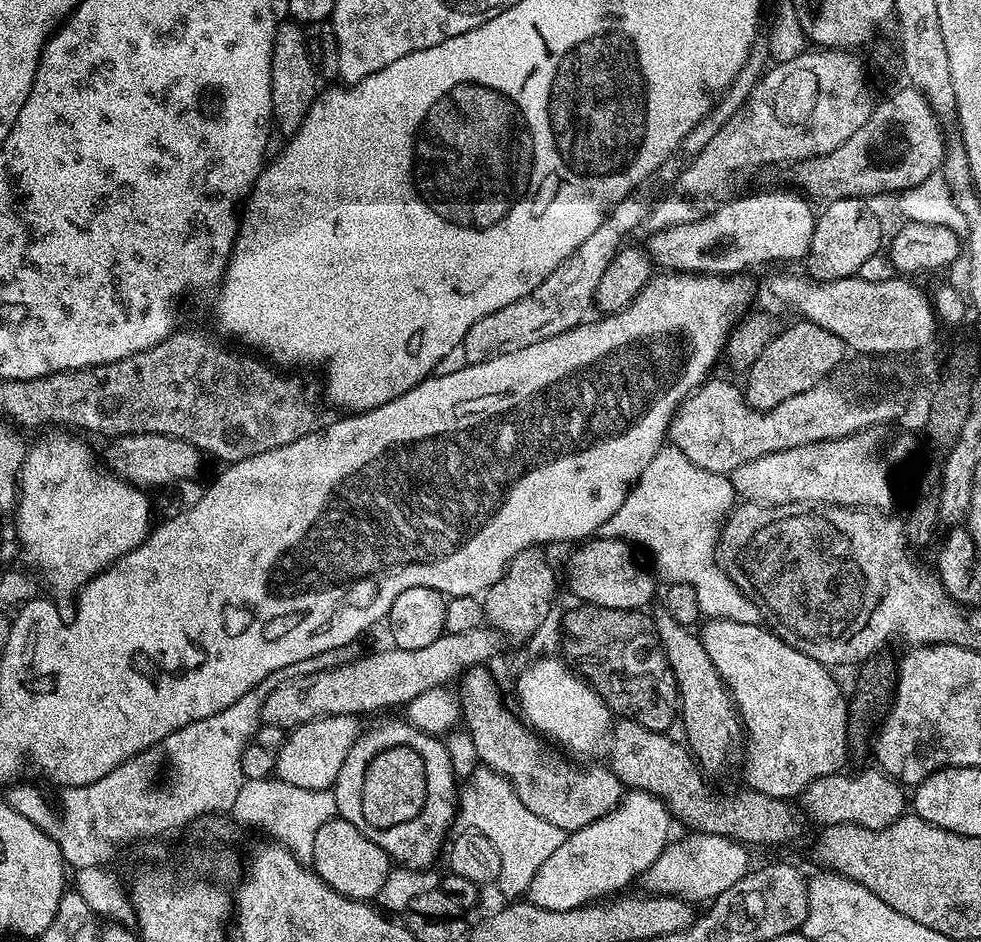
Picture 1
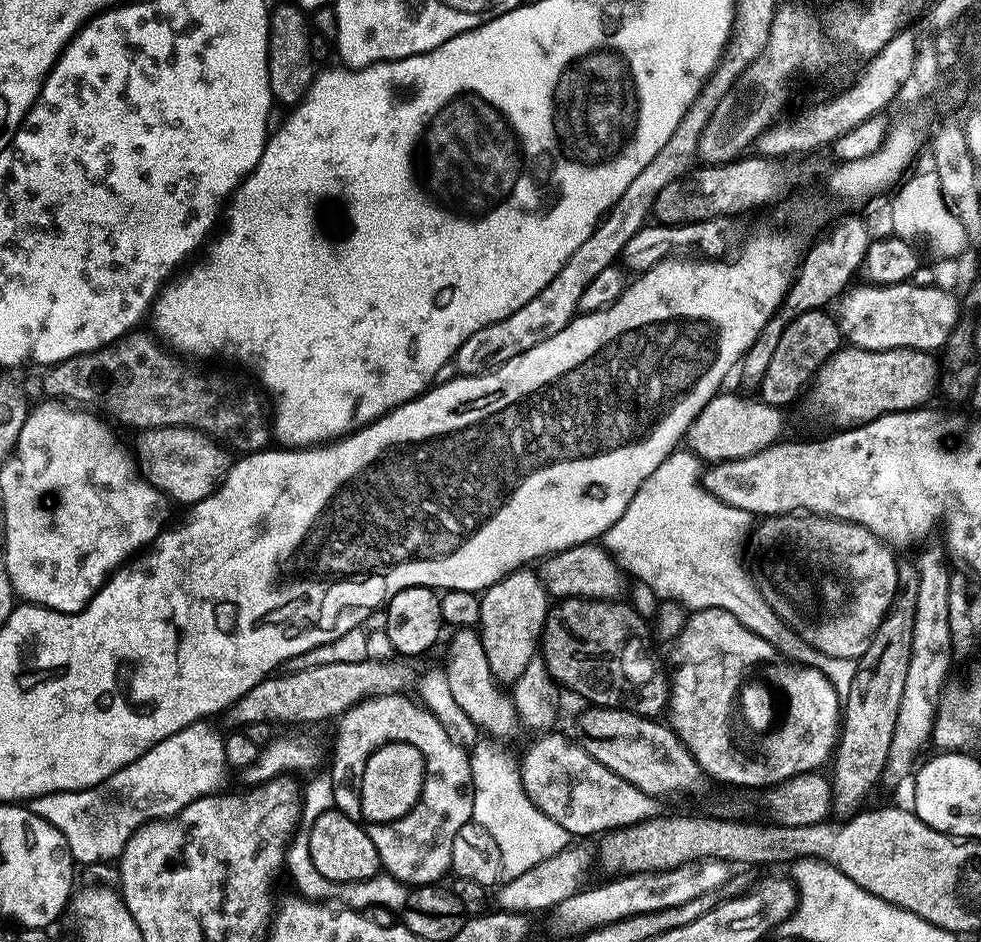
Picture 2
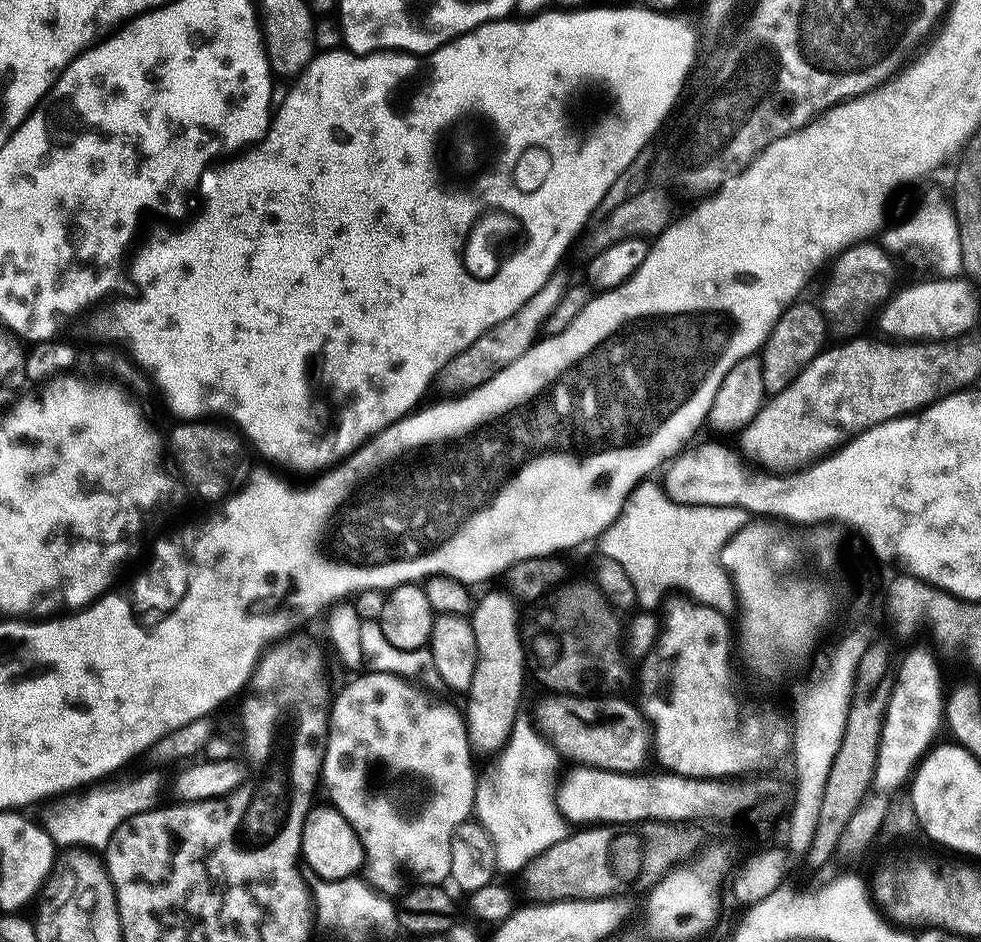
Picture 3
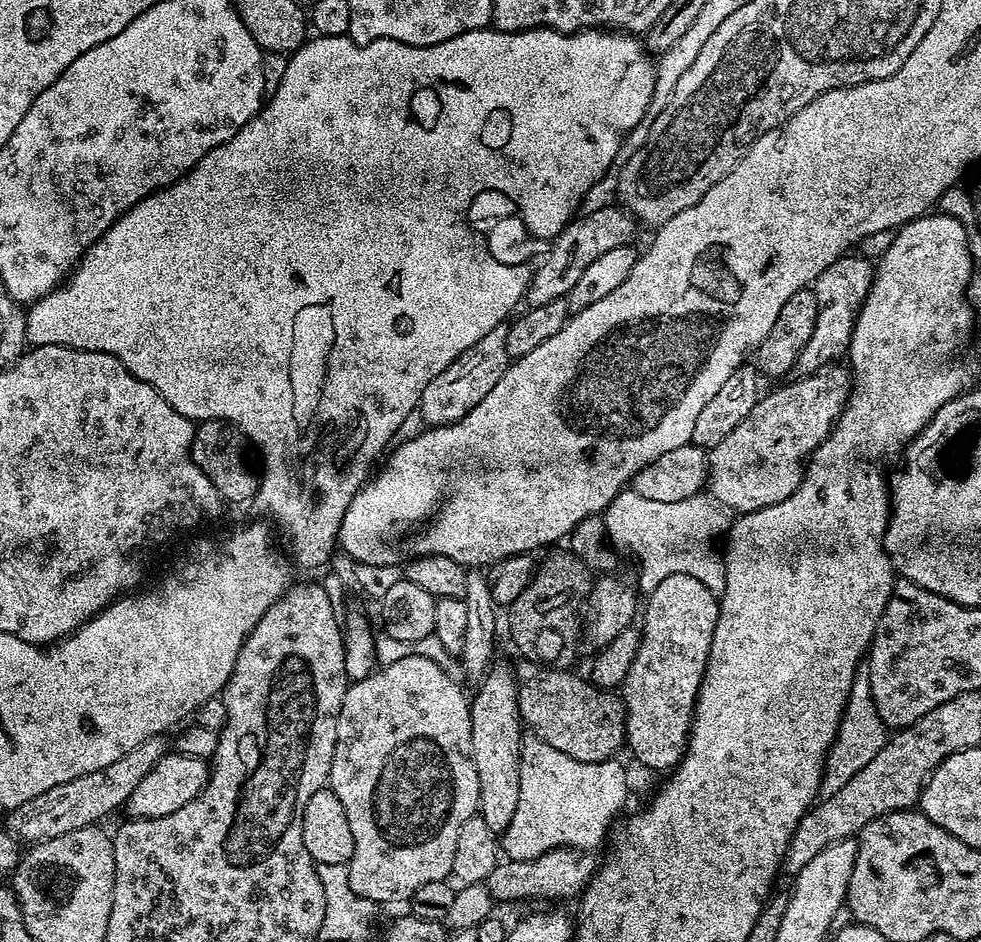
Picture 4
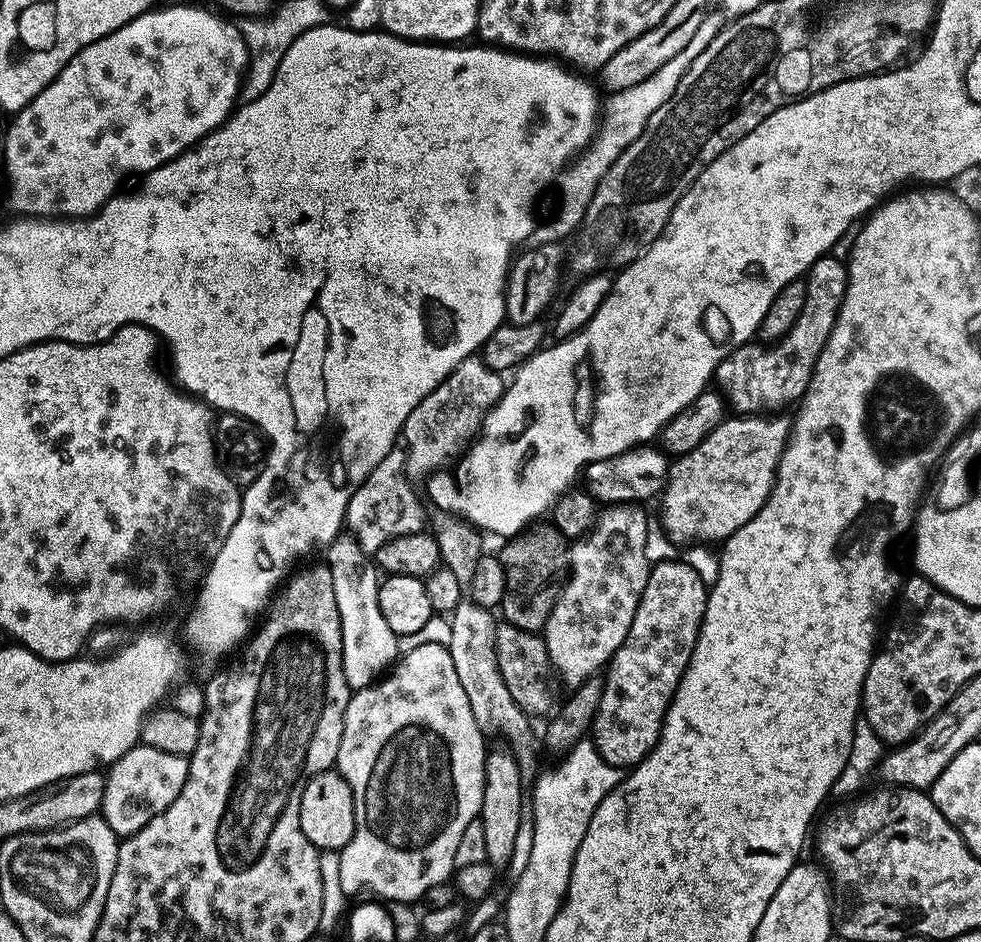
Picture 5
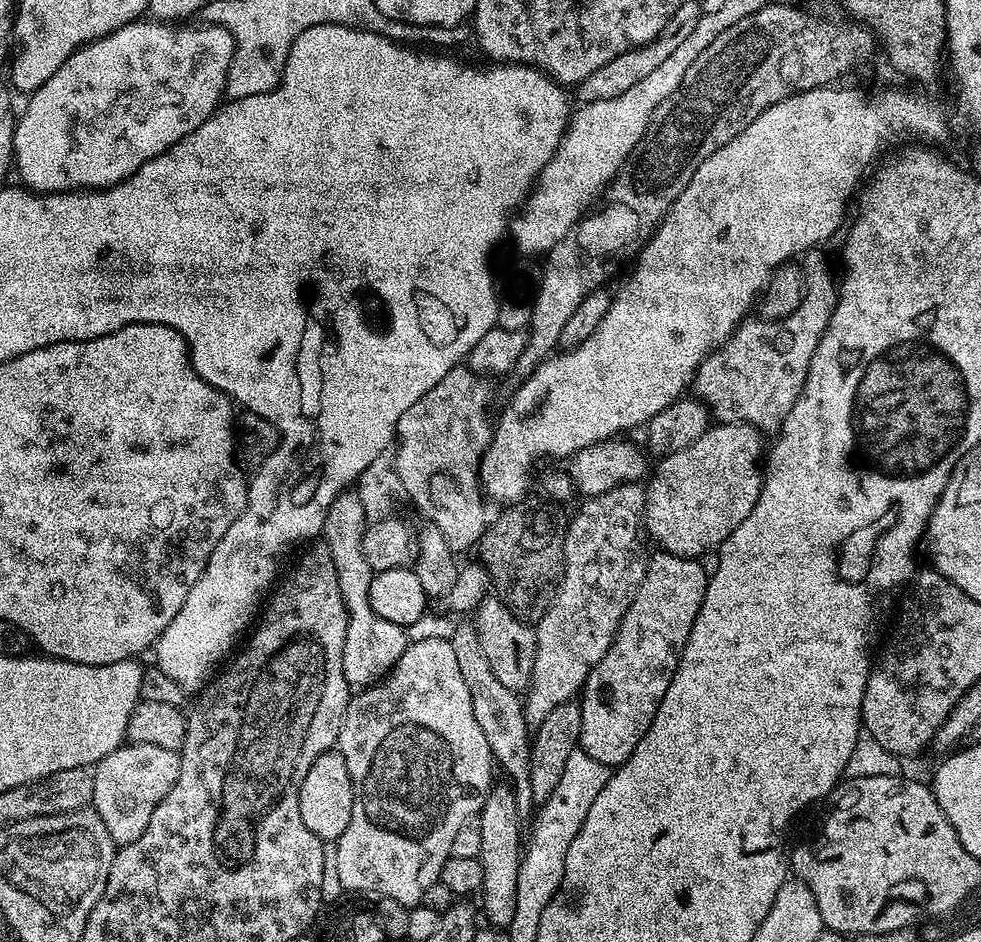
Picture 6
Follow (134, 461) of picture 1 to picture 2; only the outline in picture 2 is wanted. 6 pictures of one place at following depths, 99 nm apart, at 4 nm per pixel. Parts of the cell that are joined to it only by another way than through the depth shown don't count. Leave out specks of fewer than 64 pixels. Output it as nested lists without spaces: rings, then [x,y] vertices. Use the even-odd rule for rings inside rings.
[[[145,428],[139,436],[138,463],[144,479],[149,480],[159,492],[163,492],[169,501],[176,503],[177,500],[183,506],[197,504],[215,492],[234,463],[234,456],[231,456],[233,453],[221,441],[197,428]]]

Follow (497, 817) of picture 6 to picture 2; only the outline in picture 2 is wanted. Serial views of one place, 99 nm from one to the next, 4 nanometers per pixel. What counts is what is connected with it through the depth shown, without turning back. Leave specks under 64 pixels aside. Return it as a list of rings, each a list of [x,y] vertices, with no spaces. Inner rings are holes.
[[[517,570],[508,573],[497,584],[485,588],[480,596],[480,622],[478,631],[482,650],[486,650],[486,662],[490,664],[492,677],[501,685],[515,685],[526,670],[526,662],[537,655],[540,636],[548,617],[550,597],[535,571]]]

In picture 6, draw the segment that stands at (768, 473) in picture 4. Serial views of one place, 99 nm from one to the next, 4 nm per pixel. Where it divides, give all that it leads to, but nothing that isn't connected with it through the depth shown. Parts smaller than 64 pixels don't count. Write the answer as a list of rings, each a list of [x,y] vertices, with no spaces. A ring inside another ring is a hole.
[[[713,423],[686,450],[659,457],[644,488],[642,528],[652,535],[657,549],[675,556],[703,557],[703,552],[719,549],[720,543],[738,526],[758,502],[762,479],[765,437],[752,424]]]

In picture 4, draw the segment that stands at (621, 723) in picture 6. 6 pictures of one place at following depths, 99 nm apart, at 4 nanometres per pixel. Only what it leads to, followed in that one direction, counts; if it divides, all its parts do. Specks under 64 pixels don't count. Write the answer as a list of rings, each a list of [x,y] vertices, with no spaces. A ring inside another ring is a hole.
[[[670,574],[670,578],[662,578],[662,582],[647,593],[646,600],[648,605],[642,608],[644,624],[640,628],[640,645],[622,685],[624,738],[627,751],[632,751],[640,766],[648,769],[651,764],[669,764],[673,769],[676,765],[672,763],[672,740],[680,740],[680,732],[684,732],[684,708],[688,708],[688,700],[696,700],[700,689],[696,676],[704,676],[720,602],[717,593],[698,582],[698,578],[690,578],[690,574]]]

